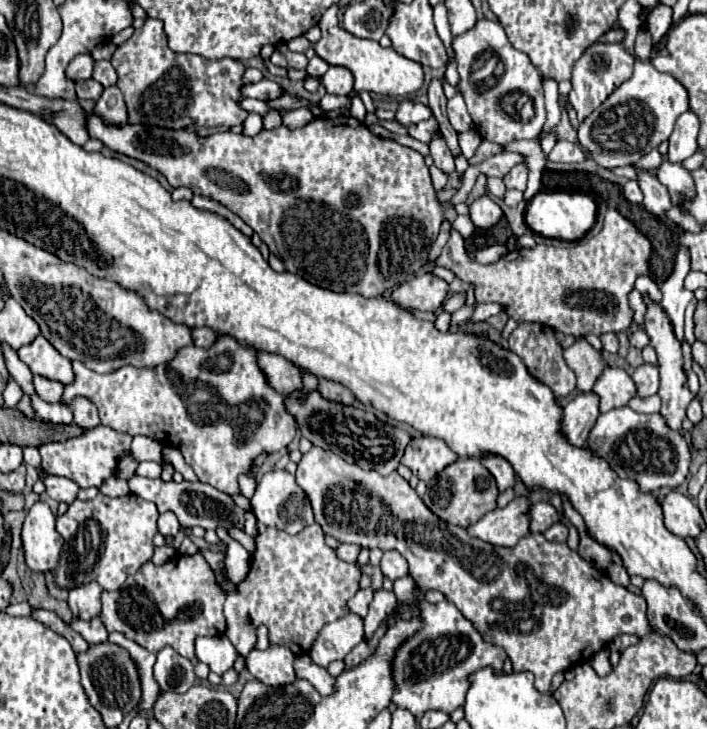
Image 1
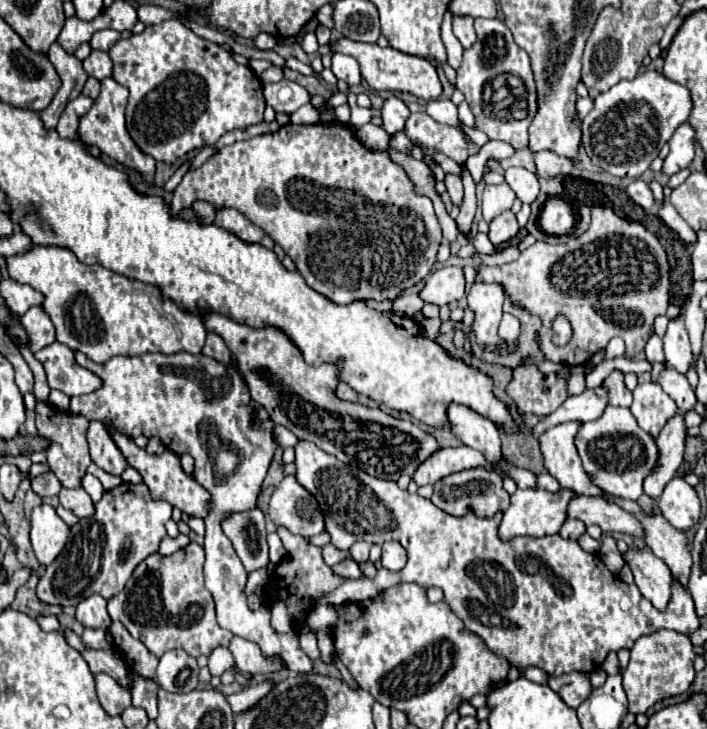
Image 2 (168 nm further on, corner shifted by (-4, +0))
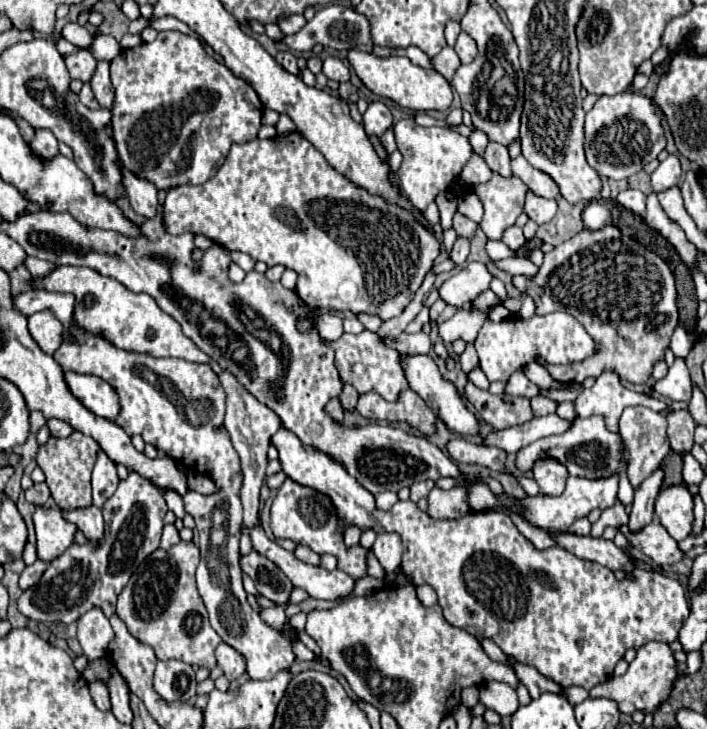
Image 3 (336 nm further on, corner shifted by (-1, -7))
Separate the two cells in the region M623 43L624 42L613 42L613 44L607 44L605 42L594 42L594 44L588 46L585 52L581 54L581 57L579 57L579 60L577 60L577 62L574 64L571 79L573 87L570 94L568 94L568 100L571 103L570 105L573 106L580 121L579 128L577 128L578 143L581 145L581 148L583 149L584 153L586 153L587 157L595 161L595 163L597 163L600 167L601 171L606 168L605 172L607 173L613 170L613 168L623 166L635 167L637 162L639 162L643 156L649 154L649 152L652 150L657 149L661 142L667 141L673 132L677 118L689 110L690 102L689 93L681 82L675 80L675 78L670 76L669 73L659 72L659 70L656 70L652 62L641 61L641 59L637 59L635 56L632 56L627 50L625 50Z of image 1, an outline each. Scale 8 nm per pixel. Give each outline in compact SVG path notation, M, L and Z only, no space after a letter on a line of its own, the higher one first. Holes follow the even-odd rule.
M594 42L588 46L575 62L571 83L573 84L568 100L577 113L579 121L589 116L594 108L599 107L607 96L611 94L623 82L629 80L634 72L635 56L625 50L624 42Z
M635 59L634 72L629 80L617 87L593 112L579 122L577 139L587 157L598 164L600 170L609 173L613 168L635 167L643 156L658 148L671 136L677 118L689 110L689 93L681 82L669 73L659 72L652 62Z

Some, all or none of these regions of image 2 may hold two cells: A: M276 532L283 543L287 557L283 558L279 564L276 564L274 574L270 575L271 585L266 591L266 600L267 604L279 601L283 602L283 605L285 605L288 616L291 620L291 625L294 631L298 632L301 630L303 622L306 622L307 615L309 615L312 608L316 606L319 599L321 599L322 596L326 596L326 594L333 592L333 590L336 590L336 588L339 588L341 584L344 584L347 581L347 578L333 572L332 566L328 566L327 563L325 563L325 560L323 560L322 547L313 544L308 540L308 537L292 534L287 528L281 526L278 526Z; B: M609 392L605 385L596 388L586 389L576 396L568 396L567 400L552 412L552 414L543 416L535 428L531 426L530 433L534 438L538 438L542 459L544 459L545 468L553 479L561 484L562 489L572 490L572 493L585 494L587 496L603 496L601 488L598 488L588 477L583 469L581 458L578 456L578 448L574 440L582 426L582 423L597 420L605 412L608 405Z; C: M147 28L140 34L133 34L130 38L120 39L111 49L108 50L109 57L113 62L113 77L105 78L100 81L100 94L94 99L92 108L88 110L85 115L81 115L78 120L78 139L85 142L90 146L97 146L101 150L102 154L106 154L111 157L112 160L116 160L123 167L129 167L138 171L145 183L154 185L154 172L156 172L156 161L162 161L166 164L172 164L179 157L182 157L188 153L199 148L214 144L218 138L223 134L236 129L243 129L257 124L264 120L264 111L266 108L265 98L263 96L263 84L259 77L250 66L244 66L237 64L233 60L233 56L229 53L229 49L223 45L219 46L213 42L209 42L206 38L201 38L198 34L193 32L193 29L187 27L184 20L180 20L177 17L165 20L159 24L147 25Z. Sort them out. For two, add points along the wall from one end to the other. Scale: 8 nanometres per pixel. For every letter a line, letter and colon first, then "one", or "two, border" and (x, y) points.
A: one
B: two, border (582, 422), (570, 420), (556, 423), (537, 437)
C: two, border (112, 78), (124, 85), (128, 92), (124, 112), (125, 126), (128, 134), (155, 161)

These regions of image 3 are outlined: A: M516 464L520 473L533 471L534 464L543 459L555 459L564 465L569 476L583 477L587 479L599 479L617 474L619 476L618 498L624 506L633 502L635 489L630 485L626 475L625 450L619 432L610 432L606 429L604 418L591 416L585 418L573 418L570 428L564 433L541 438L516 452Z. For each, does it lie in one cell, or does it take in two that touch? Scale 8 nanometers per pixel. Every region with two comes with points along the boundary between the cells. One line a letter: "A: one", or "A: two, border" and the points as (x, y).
A: one

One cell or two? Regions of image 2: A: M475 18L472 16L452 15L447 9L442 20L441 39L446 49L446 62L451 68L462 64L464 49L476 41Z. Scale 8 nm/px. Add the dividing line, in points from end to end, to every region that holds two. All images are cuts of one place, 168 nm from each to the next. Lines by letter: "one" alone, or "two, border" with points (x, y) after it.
A: two, border (452, 15), (452, 31), (464, 48)

